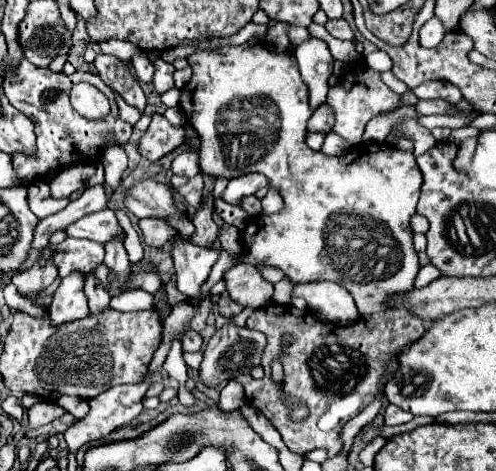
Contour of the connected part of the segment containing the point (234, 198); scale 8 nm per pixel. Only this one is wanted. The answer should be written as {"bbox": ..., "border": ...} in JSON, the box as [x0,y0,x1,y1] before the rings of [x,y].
{"bbox":[221,174,269,206],"border":[[[245,174],[245,176],[237,176],[233,180],[229,180],[225,192],[221,194],[221,200],[225,200],[231,206],[241,206],[241,200],[245,196],[255,194],[259,188],[267,186],[269,180],[261,174]]]}

